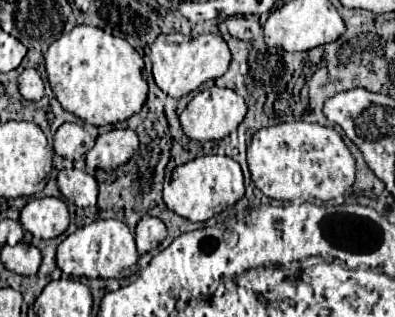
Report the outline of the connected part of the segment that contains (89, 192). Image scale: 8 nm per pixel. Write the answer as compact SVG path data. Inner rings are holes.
M62 169L58 173L60 193L76 207L94 207L98 197L98 183L92 175L78 169Z

